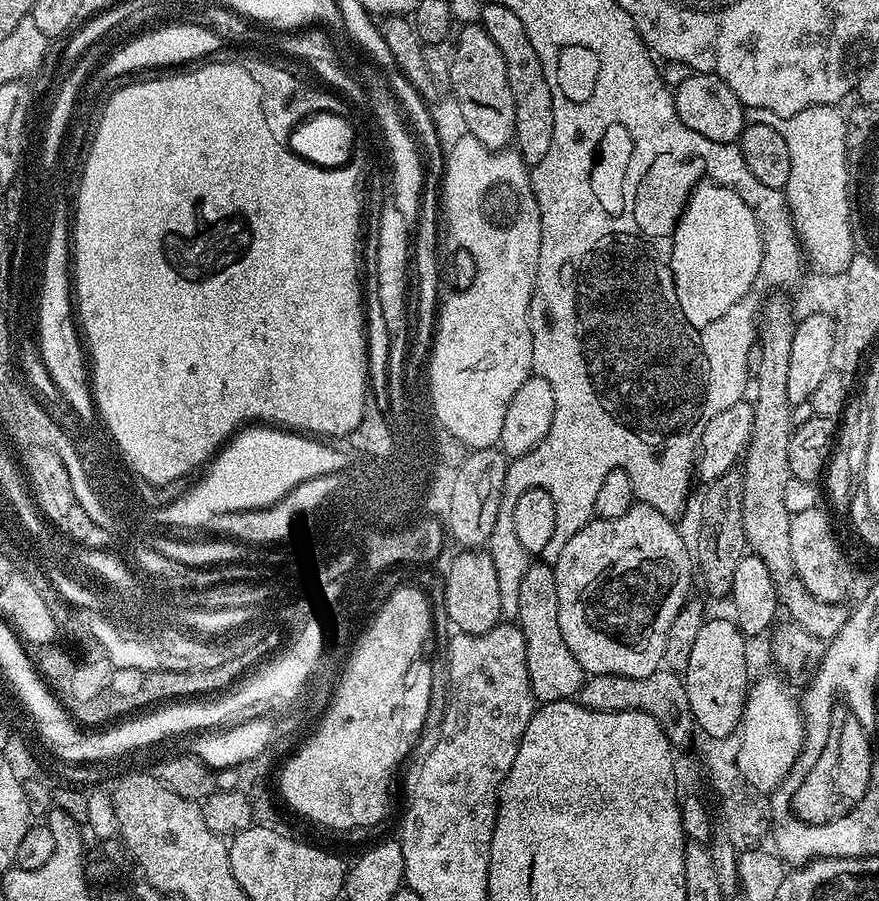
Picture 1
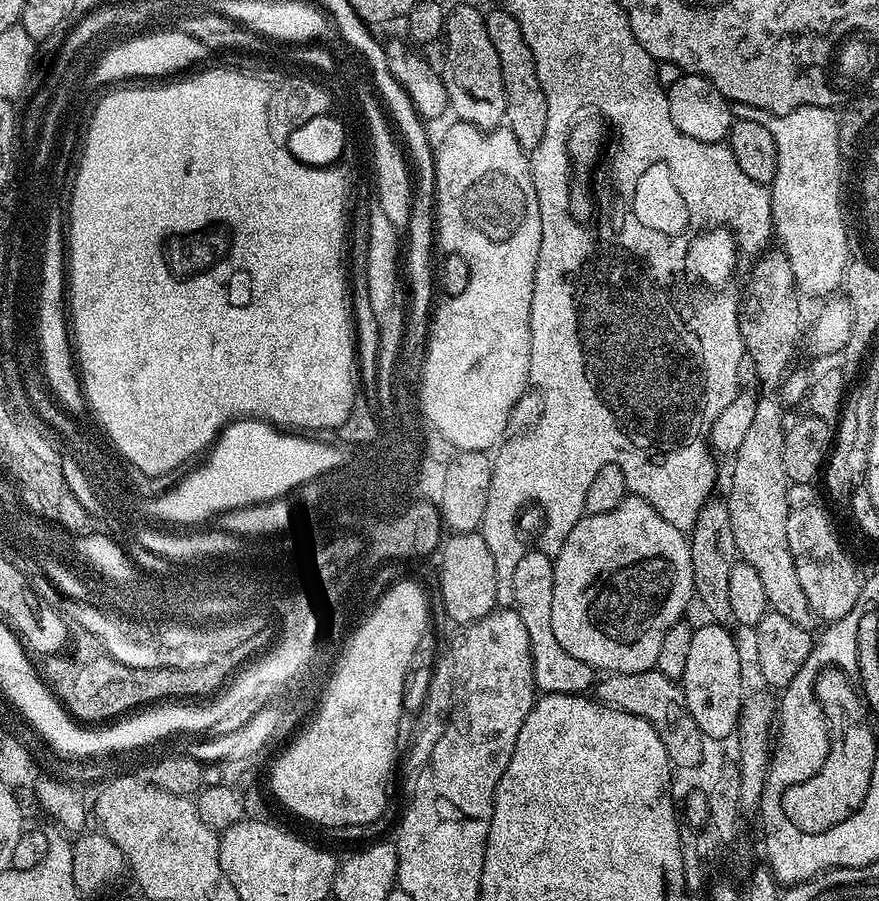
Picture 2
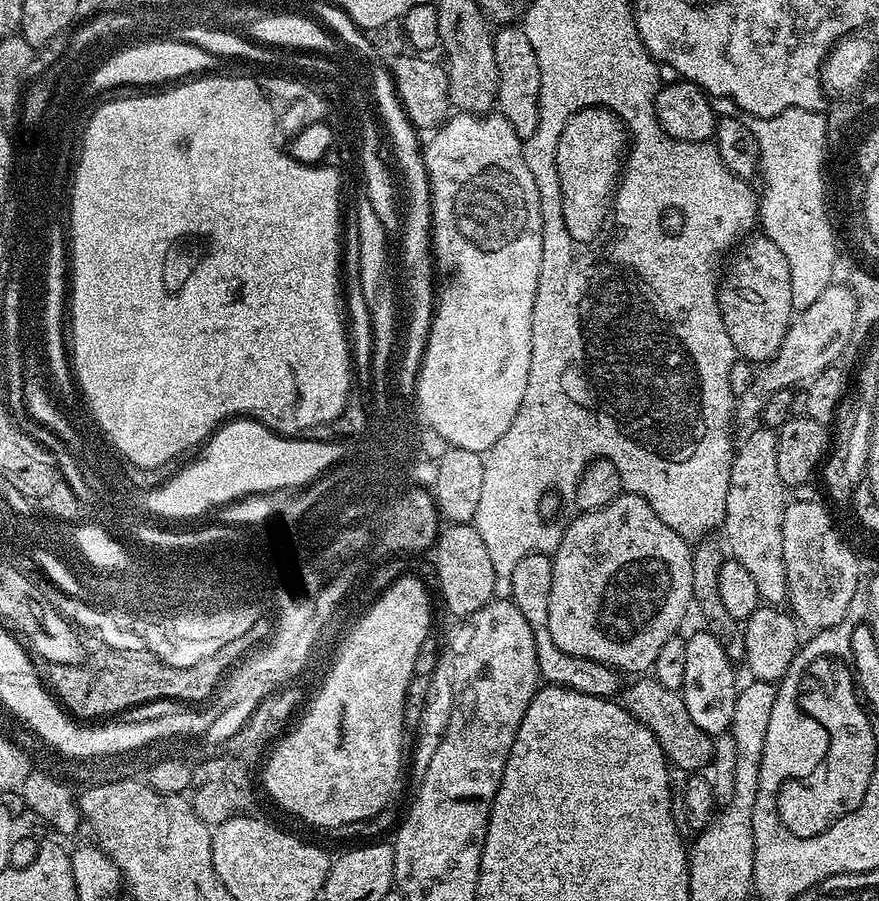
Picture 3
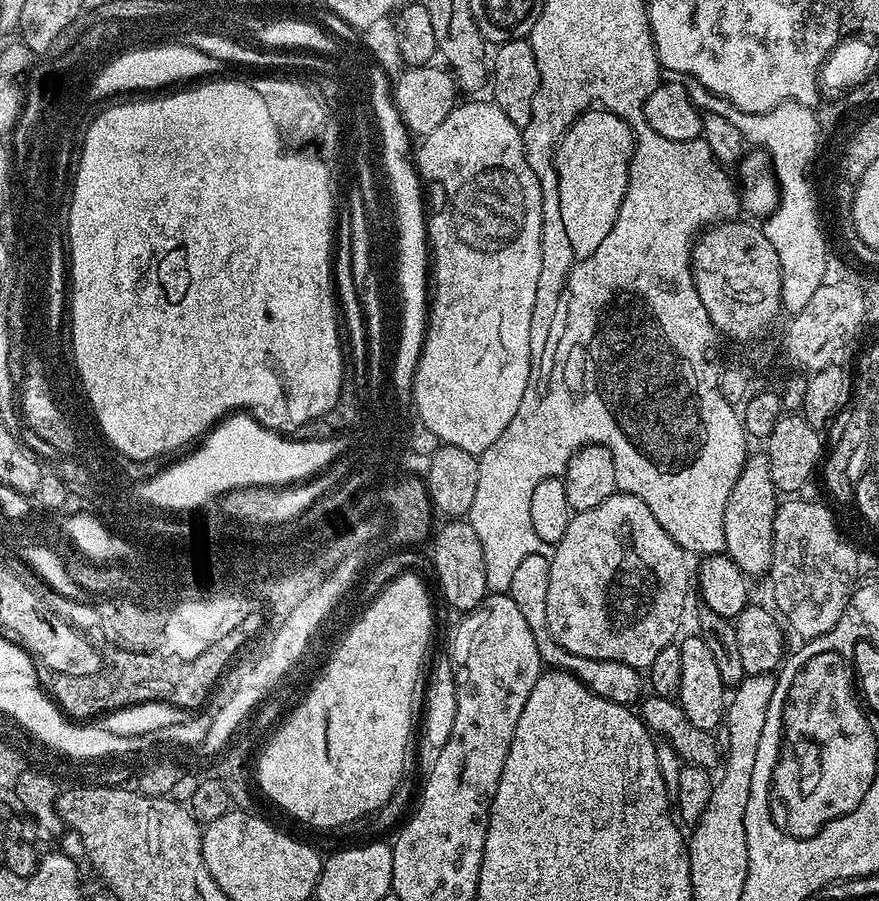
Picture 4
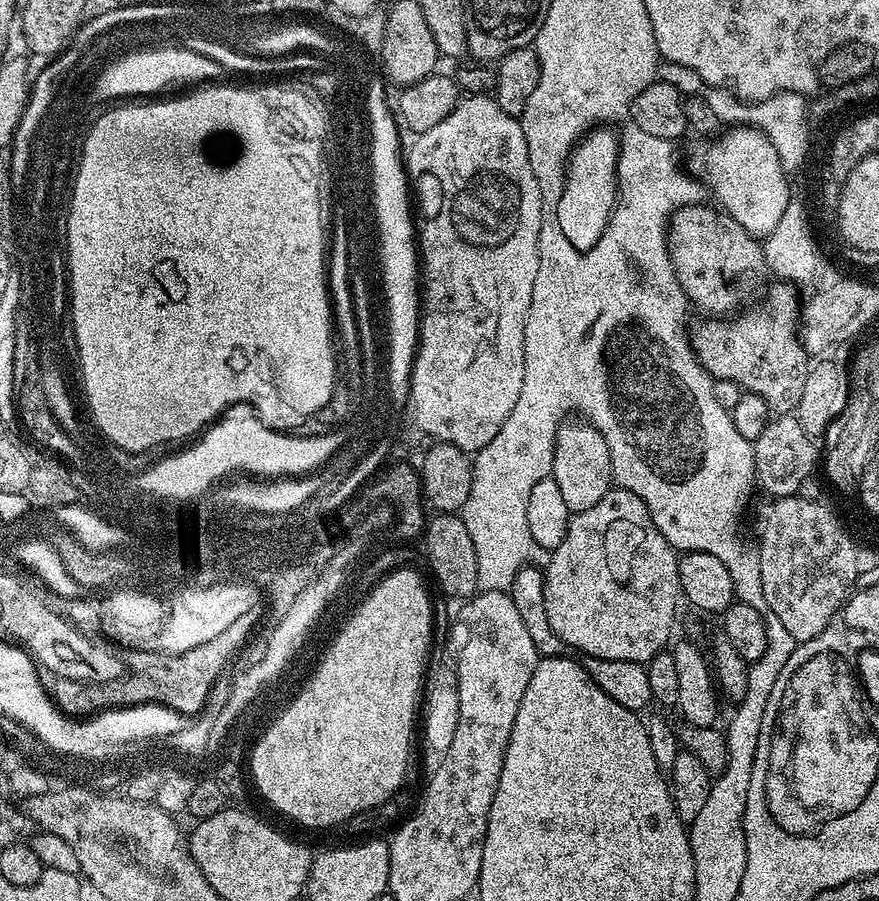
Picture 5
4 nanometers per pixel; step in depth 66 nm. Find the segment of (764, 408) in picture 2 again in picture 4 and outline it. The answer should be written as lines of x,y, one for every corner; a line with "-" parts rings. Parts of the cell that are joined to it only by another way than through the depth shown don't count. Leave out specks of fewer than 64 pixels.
753,451
738,474
738,482
734,482
734,490
730,490
724,515
724,552
749,578
763,577
772,566
777,507
778,493
770,478
768,457
763,451

